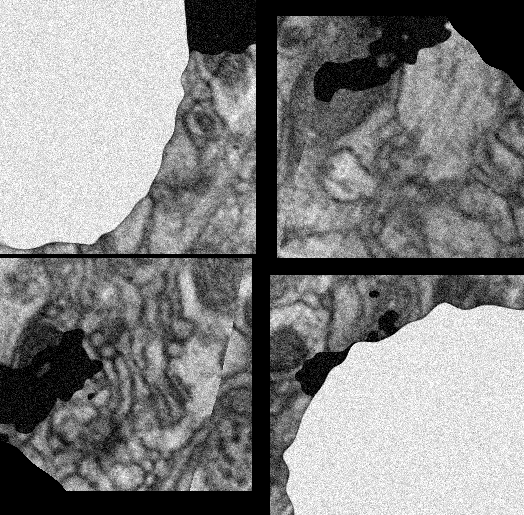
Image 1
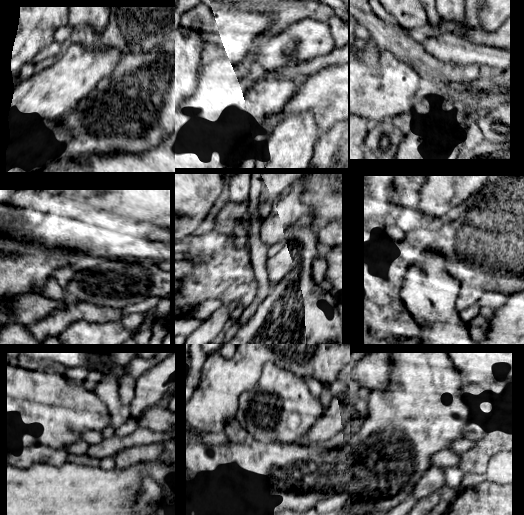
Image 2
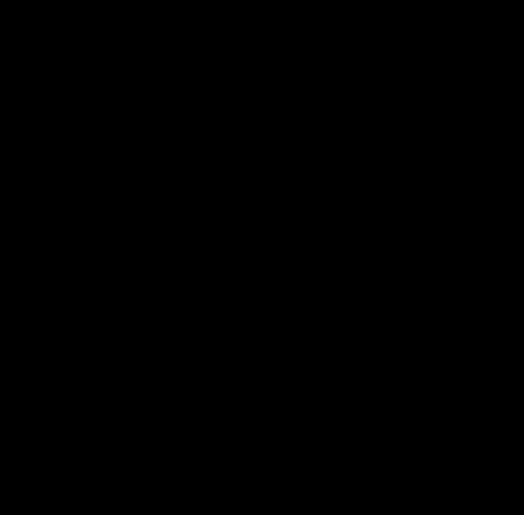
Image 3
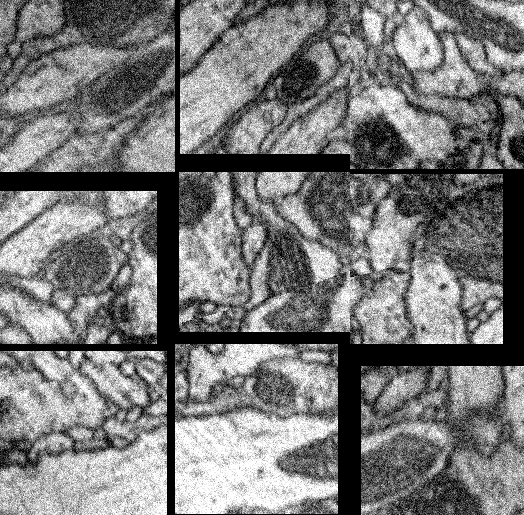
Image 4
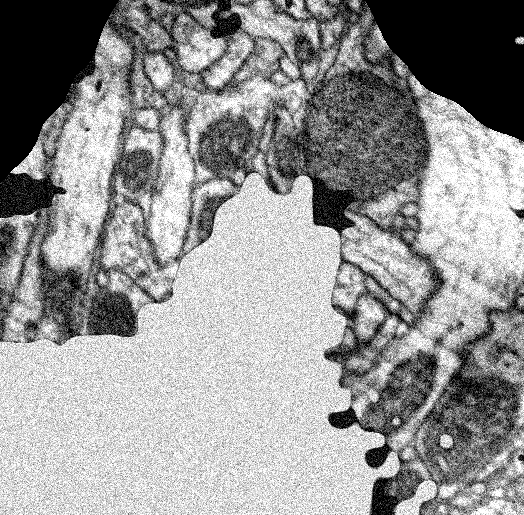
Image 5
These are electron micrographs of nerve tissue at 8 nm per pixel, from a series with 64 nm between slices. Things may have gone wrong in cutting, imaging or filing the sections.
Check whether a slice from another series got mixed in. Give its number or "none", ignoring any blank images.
none

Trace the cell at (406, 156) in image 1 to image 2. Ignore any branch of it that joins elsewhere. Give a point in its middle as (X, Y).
(480, 325)

